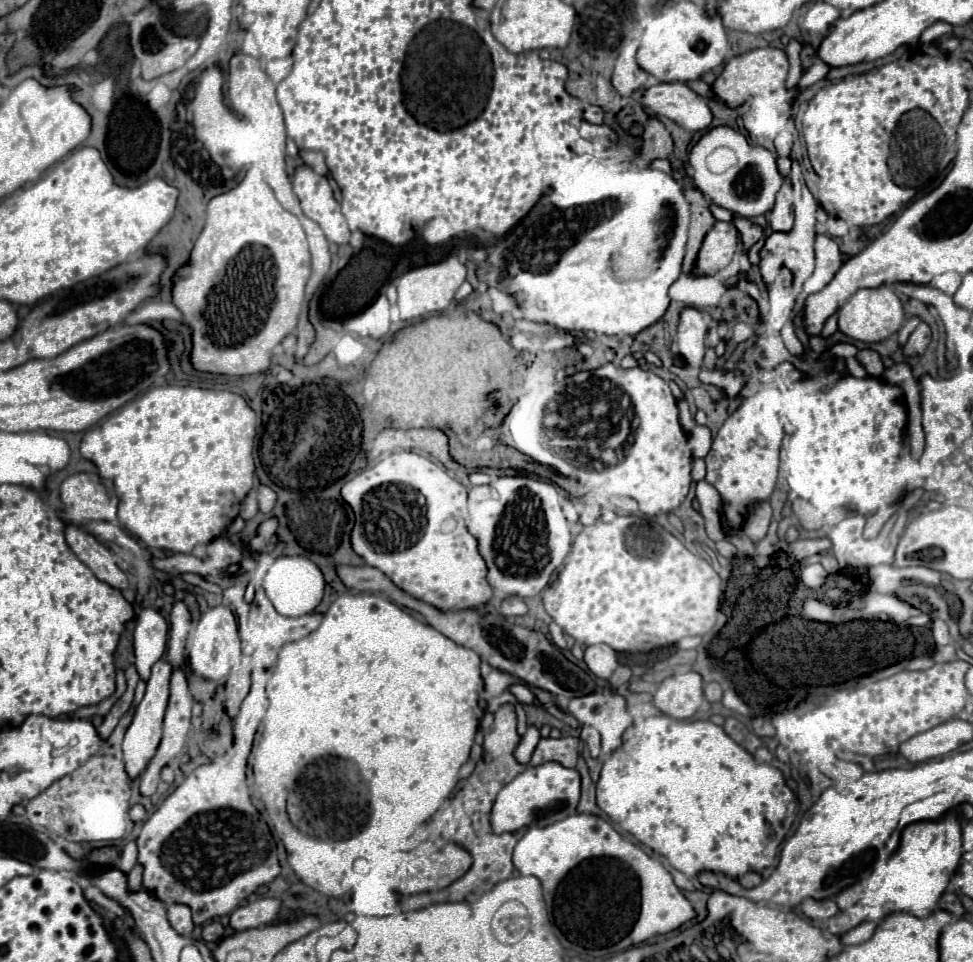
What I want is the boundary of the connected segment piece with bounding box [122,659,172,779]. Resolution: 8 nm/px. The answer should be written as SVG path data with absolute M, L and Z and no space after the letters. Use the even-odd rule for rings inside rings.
M160 659L160 661L154 663L152 675L150 675L150 679L146 683L144 699L136 707L134 719L132 719L130 727L126 729L122 751L124 751L124 763L126 763L126 771L128 771L130 779L136 779L144 771L146 763L152 759L152 755L156 753L156 747L160 743L160 737L162 737L162 719L164 719L166 705L168 705L168 683L170 683L170 675L172 675L172 665L166 659Z

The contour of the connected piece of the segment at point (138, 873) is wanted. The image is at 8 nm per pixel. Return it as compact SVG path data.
M136 863L134 867L132 867L132 871L128 873L128 887L132 887L132 891L136 891L136 887L140 887L142 885L142 865L140 863Z

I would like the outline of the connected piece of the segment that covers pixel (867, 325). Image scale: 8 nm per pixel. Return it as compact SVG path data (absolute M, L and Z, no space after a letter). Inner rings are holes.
M880 285L876 289L858 289L842 307L838 317L838 327L844 335L848 335L854 341L862 343L876 343L882 339L888 339L890 335L898 333L904 321L904 309L902 301L894 293L890 285Z

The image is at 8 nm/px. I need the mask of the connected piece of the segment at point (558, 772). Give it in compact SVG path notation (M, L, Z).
M548 761L538 767L528 767L498 793L492 807L492 829L496 833L514 833L530 825L546 827L568 815L574 815L578 801L580 773L576 769L568 769L556 761Z

